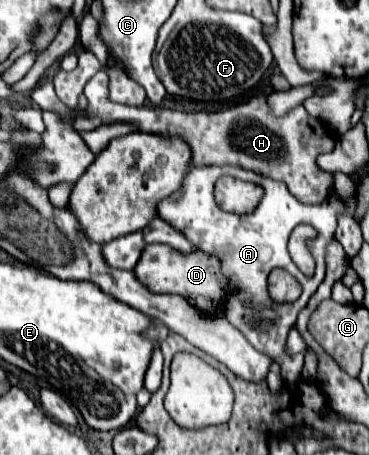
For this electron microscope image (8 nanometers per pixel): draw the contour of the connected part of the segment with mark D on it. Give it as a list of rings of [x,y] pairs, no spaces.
[[[146,245],[138,265],[134,267],[138,281],[142,281],[154,293],[176,293],[190,299],[206,313],[220,313],[220,301],[228,291],[226,277],[220,273],[220,263],[216,257],[210,257],[200,251],[192,251],[190,255],[182,255],[168,245]]]

